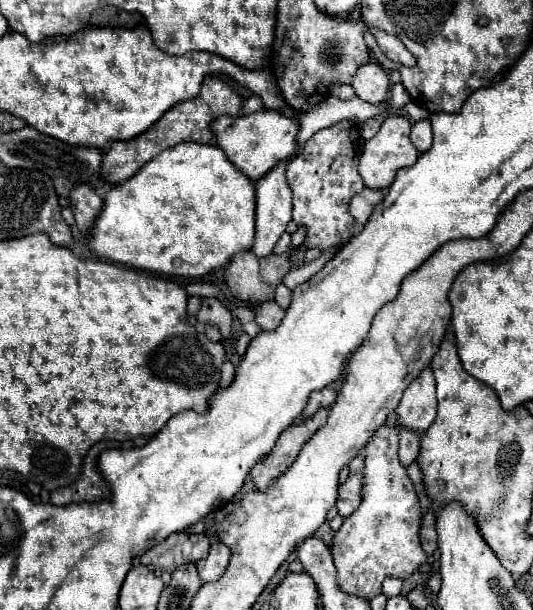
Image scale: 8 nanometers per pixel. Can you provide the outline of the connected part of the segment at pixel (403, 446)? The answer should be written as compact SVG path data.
M396 425L396 429L400 435L400 449L398 449L400 463L404 467L408 467L420 453L420 433L412 431L408 427L402 427L402 425Z

